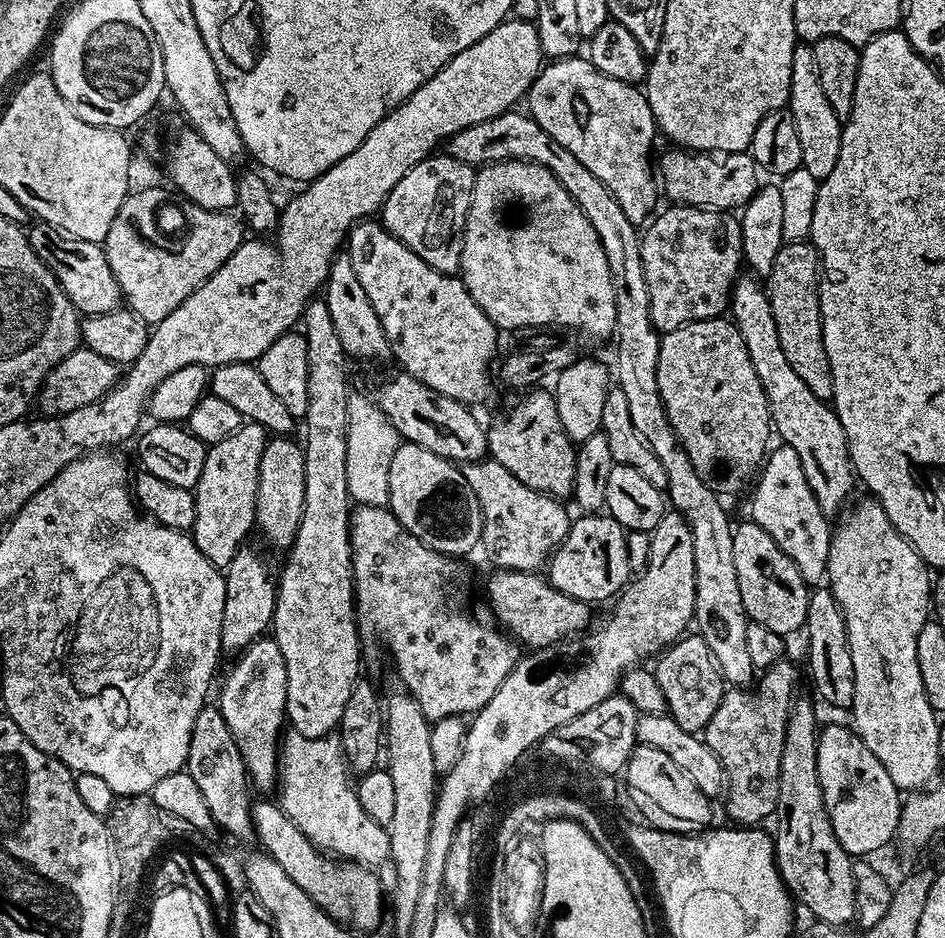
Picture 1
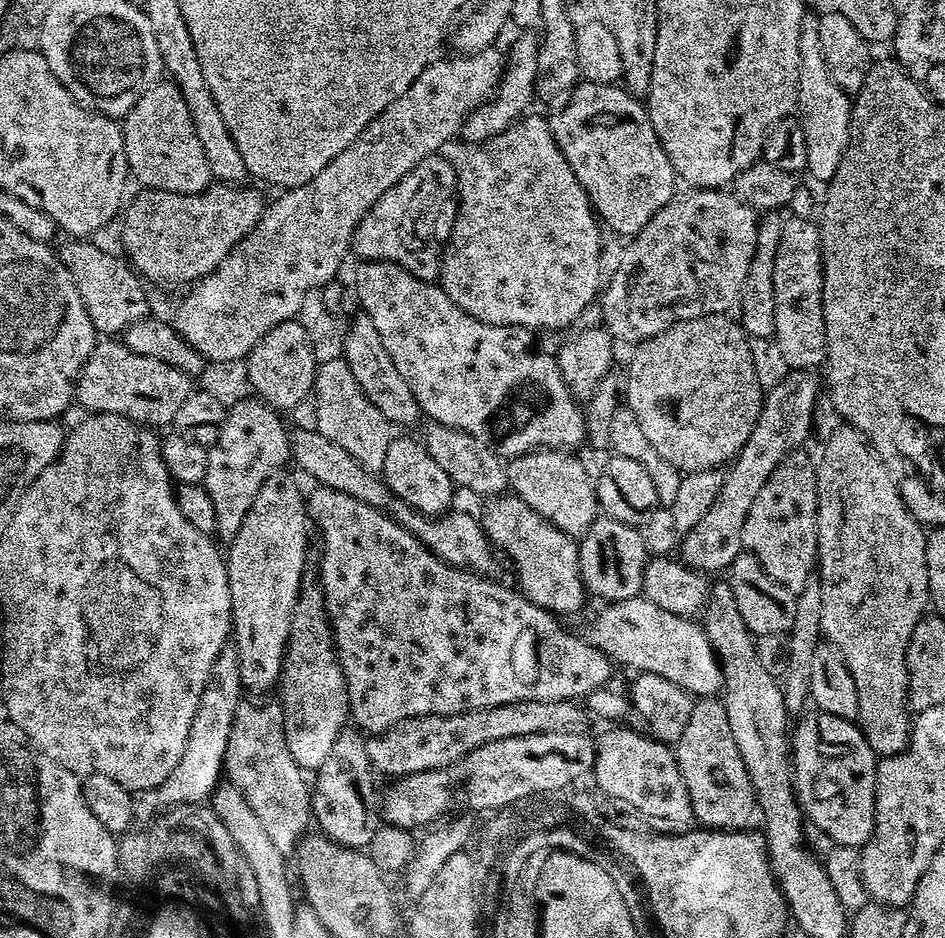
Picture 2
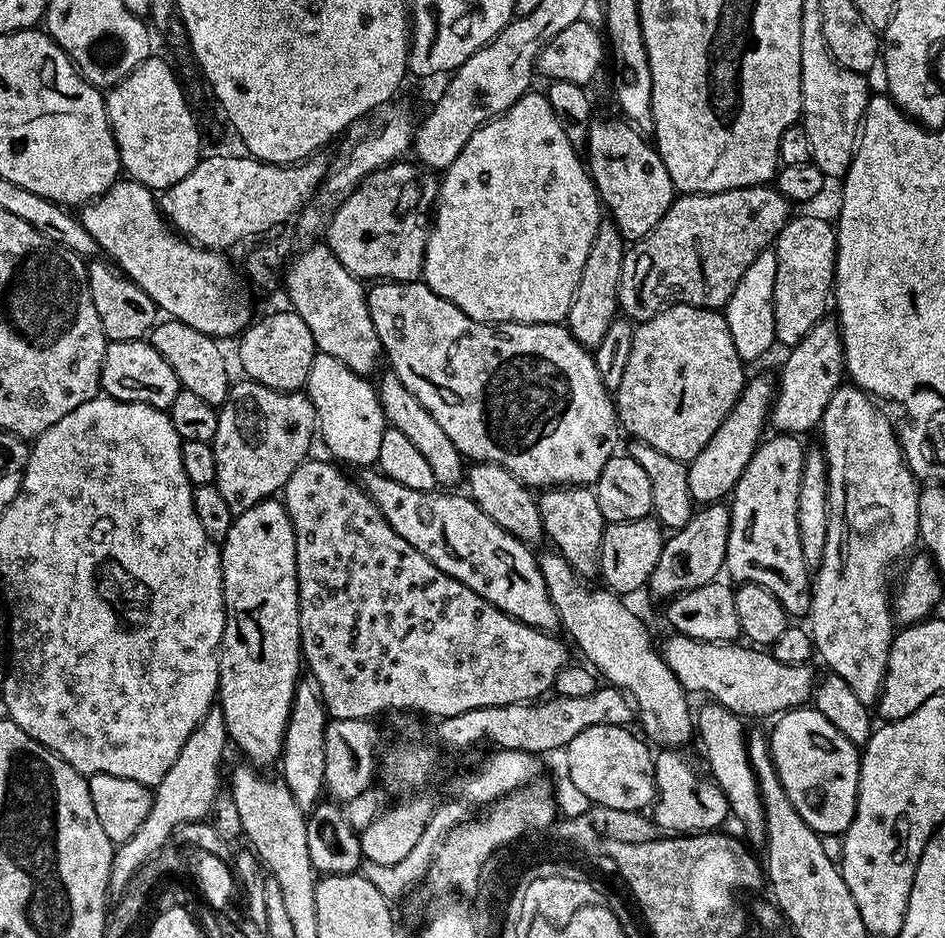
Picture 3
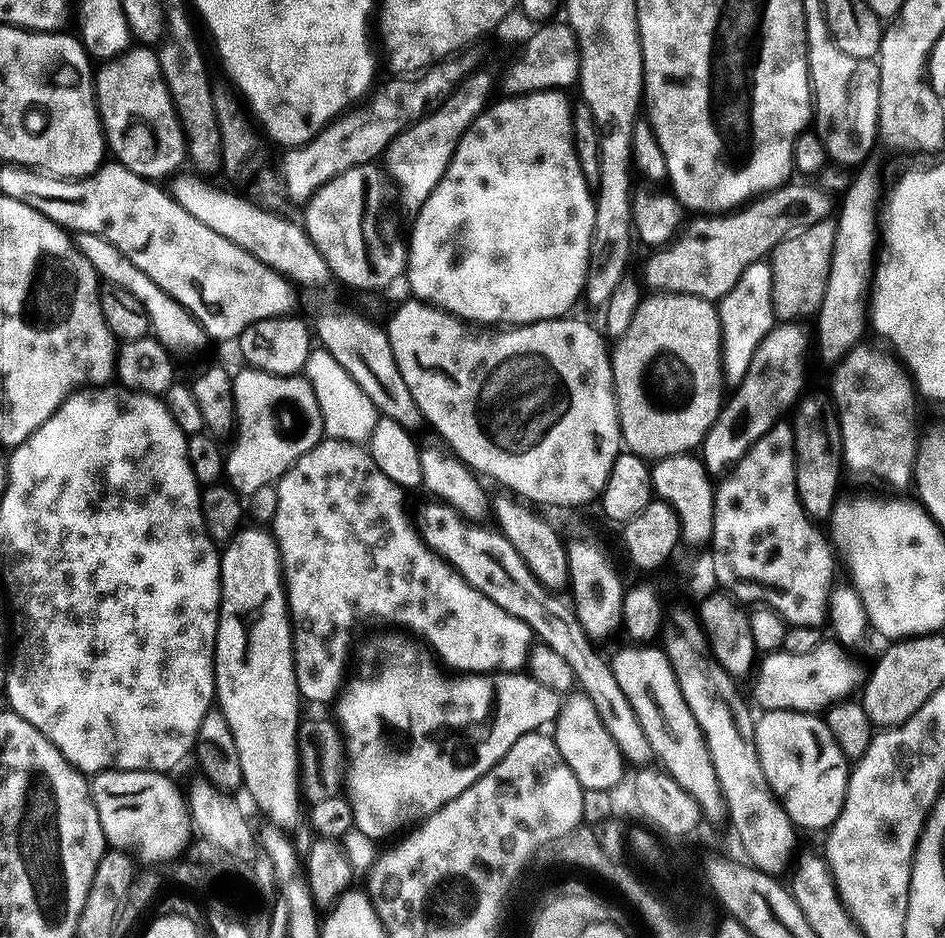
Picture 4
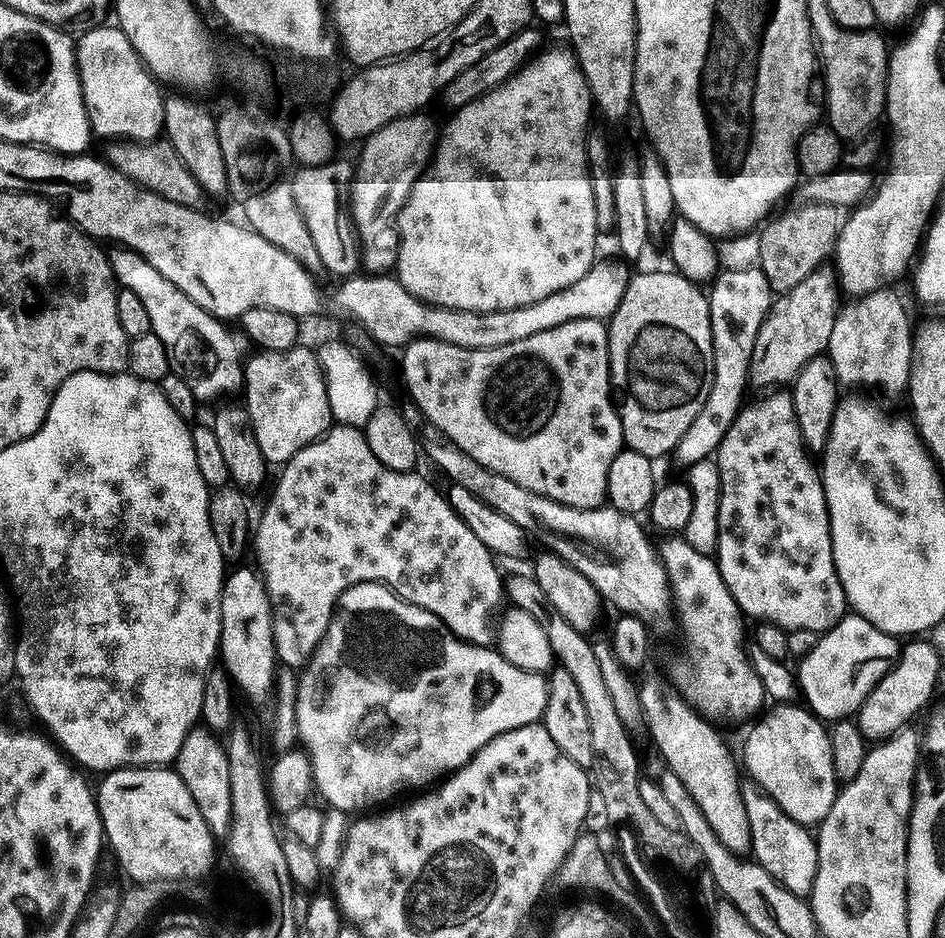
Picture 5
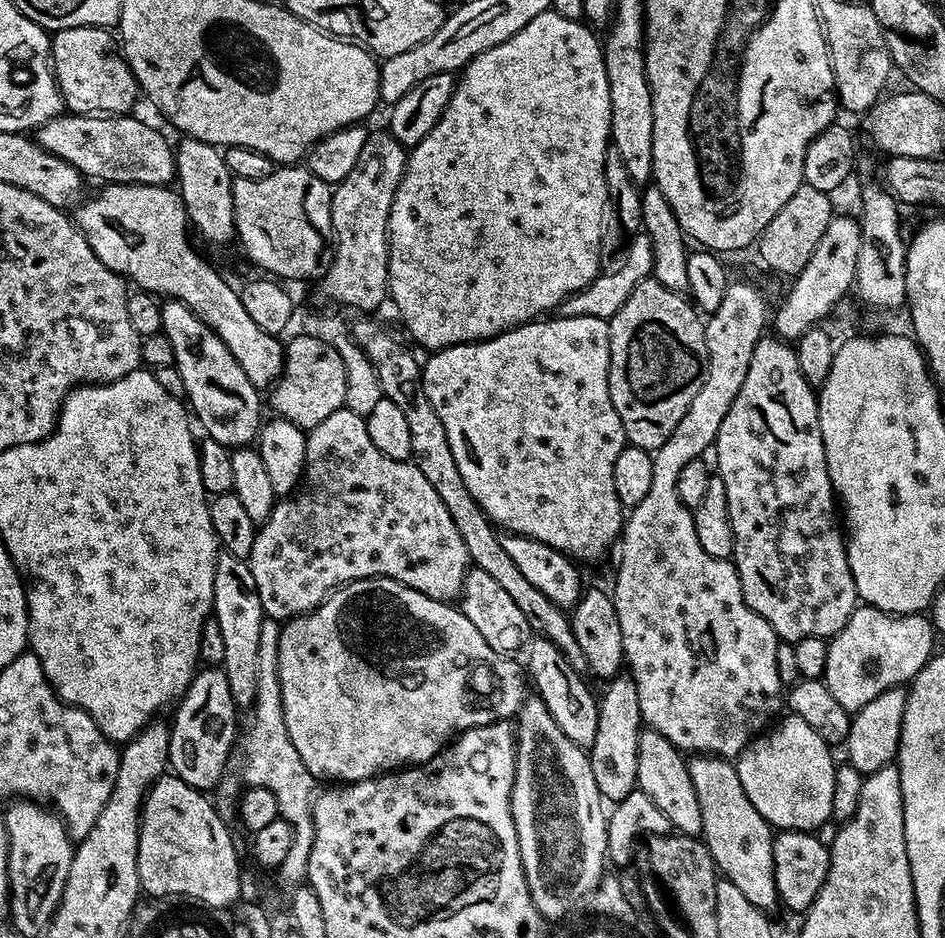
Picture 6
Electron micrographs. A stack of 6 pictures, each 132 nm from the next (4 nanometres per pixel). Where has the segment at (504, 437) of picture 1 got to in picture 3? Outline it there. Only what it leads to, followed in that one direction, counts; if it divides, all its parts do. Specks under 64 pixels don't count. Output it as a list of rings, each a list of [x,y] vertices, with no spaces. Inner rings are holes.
[[[553,486],[539,493],[538,503],[545,537],[549,541],[552,539],[551,547],[559,552],[562,558],[566,558],[577,576],[588,582],[595,581],[592,579],[601,575],[600,551],[602,534],[606,527],[602,506],[598,506],[595,491],[588,486]]]

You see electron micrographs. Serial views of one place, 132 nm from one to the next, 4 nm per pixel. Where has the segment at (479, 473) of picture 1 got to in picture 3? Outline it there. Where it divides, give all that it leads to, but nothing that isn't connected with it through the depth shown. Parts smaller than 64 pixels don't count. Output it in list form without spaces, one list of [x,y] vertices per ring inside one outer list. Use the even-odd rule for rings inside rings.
[[[548,550],[539,561],[542,578],[560,615],[560,625],[568,631],[567,639],[580,647],[581,654],[589,660],[585,661],[601,677],[604,675],[611,687],[627,693],[638,713],[638,724],[640,720],[644,727],[643,735],[656,746],[684,746],[680,744],[691,736],[693,739],[694,712],[688,709],[689,693],[678,682],[674,670],[670,670],[661,649],[652,648],[647,626],[620,601],[623,599],[617,593],[585,583],[559,552]]]

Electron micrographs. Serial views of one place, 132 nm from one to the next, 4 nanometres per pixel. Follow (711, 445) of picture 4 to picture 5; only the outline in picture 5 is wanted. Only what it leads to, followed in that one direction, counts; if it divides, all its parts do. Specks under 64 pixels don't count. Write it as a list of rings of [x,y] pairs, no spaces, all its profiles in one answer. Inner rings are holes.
[[[821,264],[788,292],[781,293],[769,308],[759,327],[758,337],[751,351],[748,367],[749,383],[756,386],[780,386],[789,383],[802,365],[811,357],[821,355],[828,347],[830,333],[834,328],[840,287],[835,267]]]

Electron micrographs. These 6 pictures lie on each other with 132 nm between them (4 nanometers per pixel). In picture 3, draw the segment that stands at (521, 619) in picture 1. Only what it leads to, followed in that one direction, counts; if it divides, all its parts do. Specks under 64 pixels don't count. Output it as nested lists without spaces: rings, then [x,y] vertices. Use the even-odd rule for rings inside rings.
[[[672,634],[662,644],[662,655],[670,670],[674,670],[685,692],[705,692],[709,701],[720,704],[741,718],[776,718],[799,709],[799,704],[804,704],[807,700],[809,703],[814,696],[814,679],[812,680],[808,664],[786,666],[786,662],[778,662],[771,651],[756,646],[745,646],[740,642],[705,644],[704,641],[689,636]]]

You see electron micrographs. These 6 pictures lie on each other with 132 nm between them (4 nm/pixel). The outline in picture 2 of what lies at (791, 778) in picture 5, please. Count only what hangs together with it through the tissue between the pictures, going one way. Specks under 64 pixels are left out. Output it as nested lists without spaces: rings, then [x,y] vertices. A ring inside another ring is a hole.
[[[812,710],[809,716],[801,715],[790,732],[790,763],[794,777],[796,799],[803,815],[820,832],[829,836],[833,845],[844,844],[859,849],[872,836],[876,825],[876,765],[878,757],[866,742],[859,723]]]

